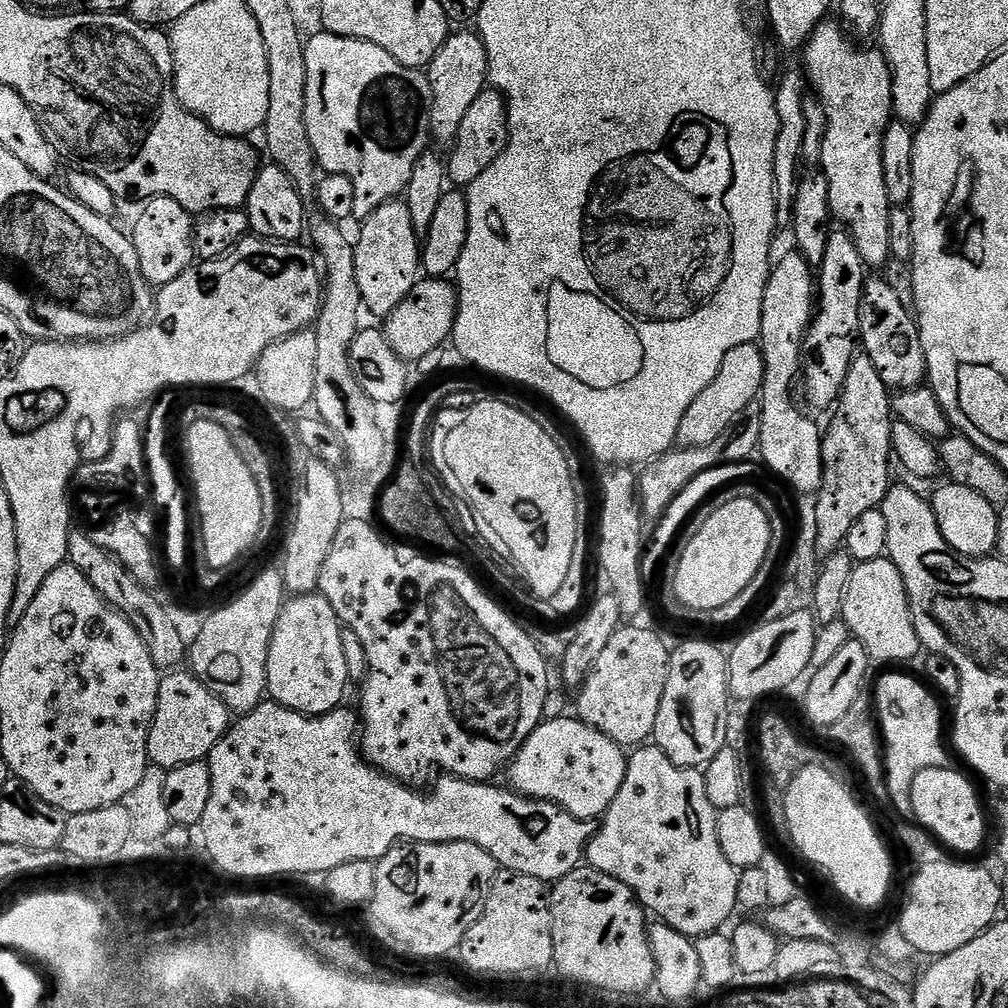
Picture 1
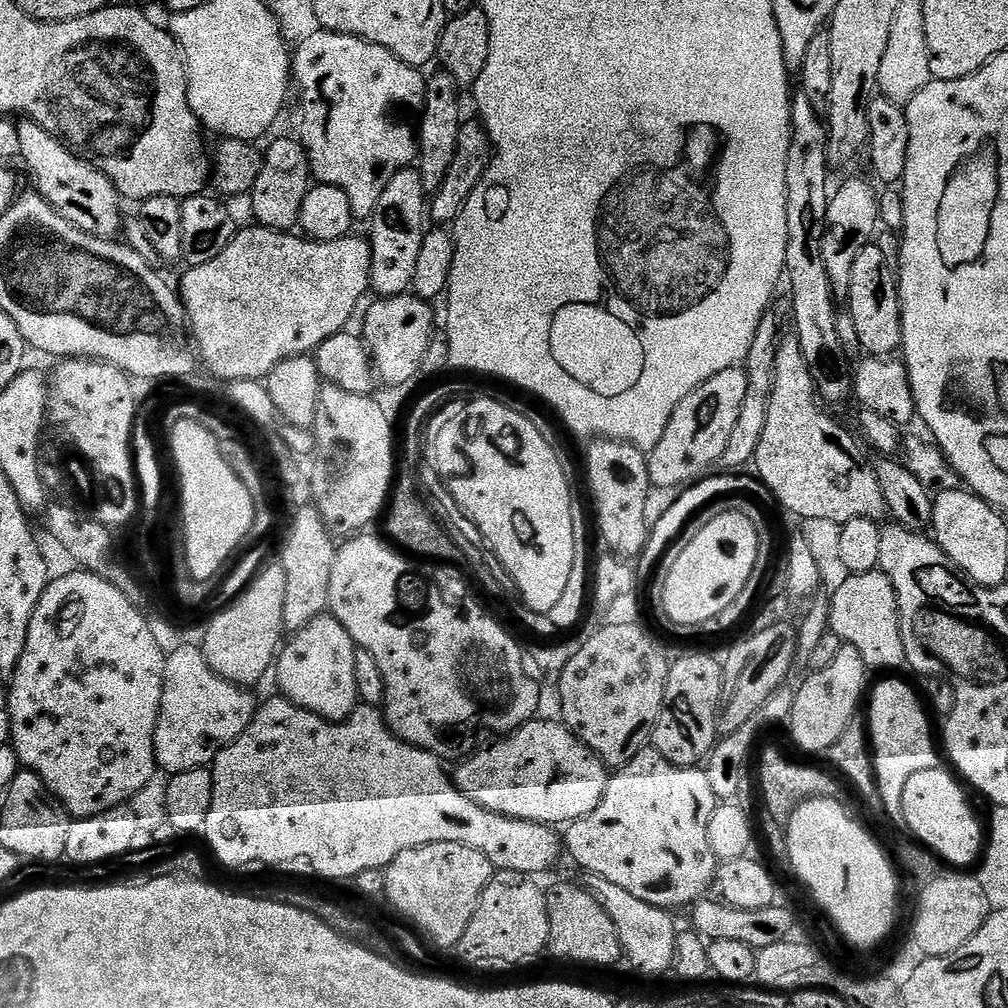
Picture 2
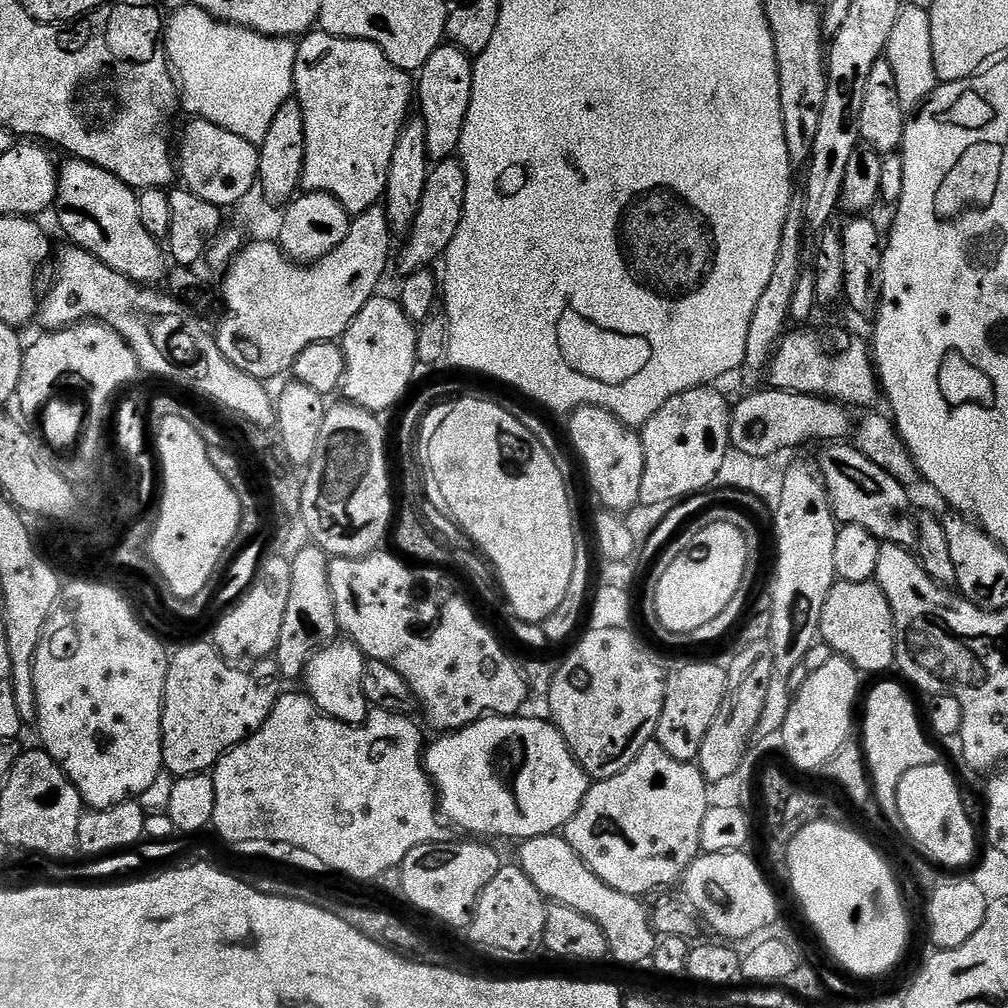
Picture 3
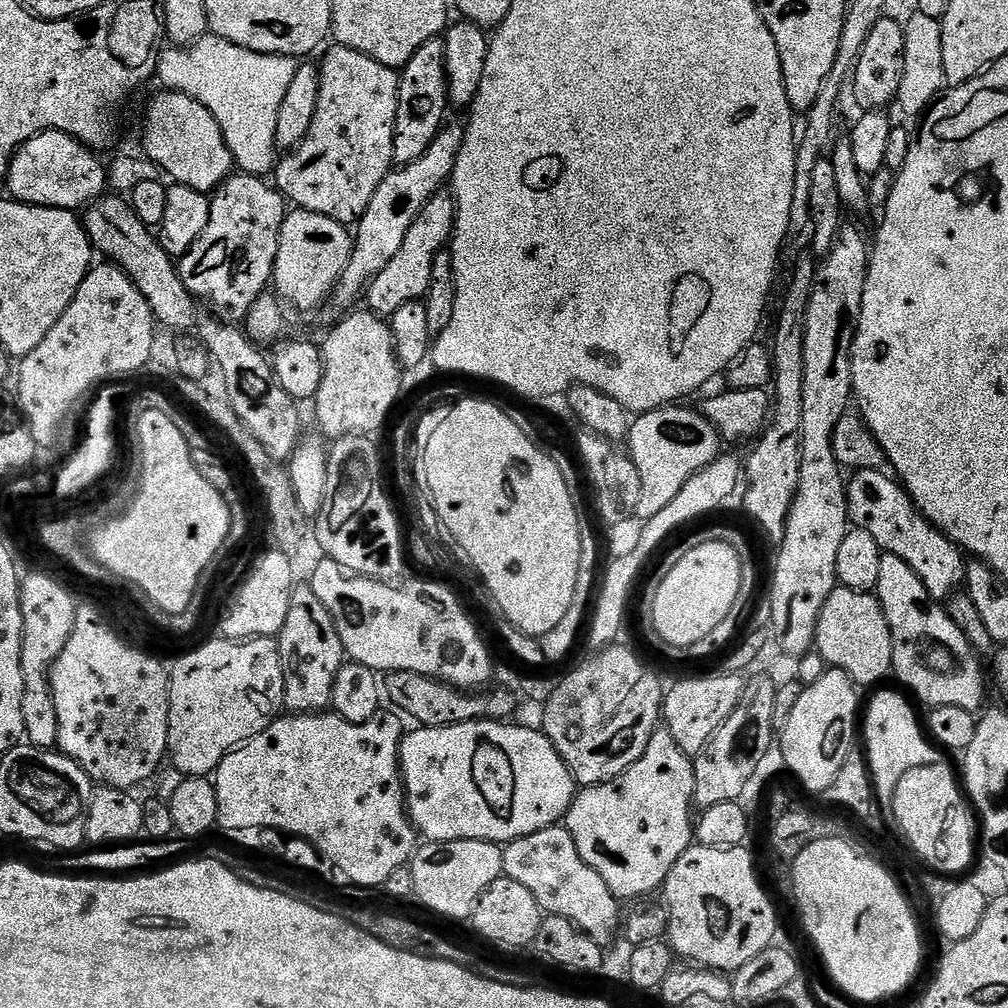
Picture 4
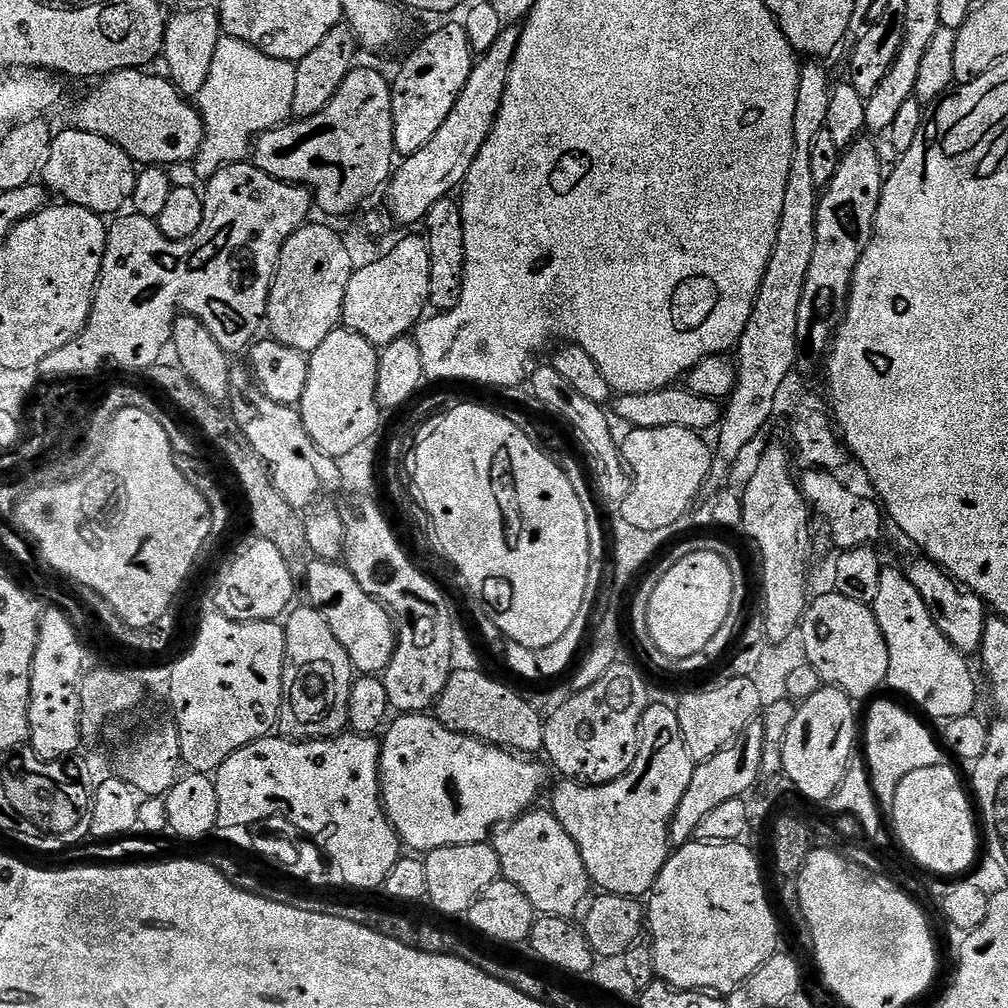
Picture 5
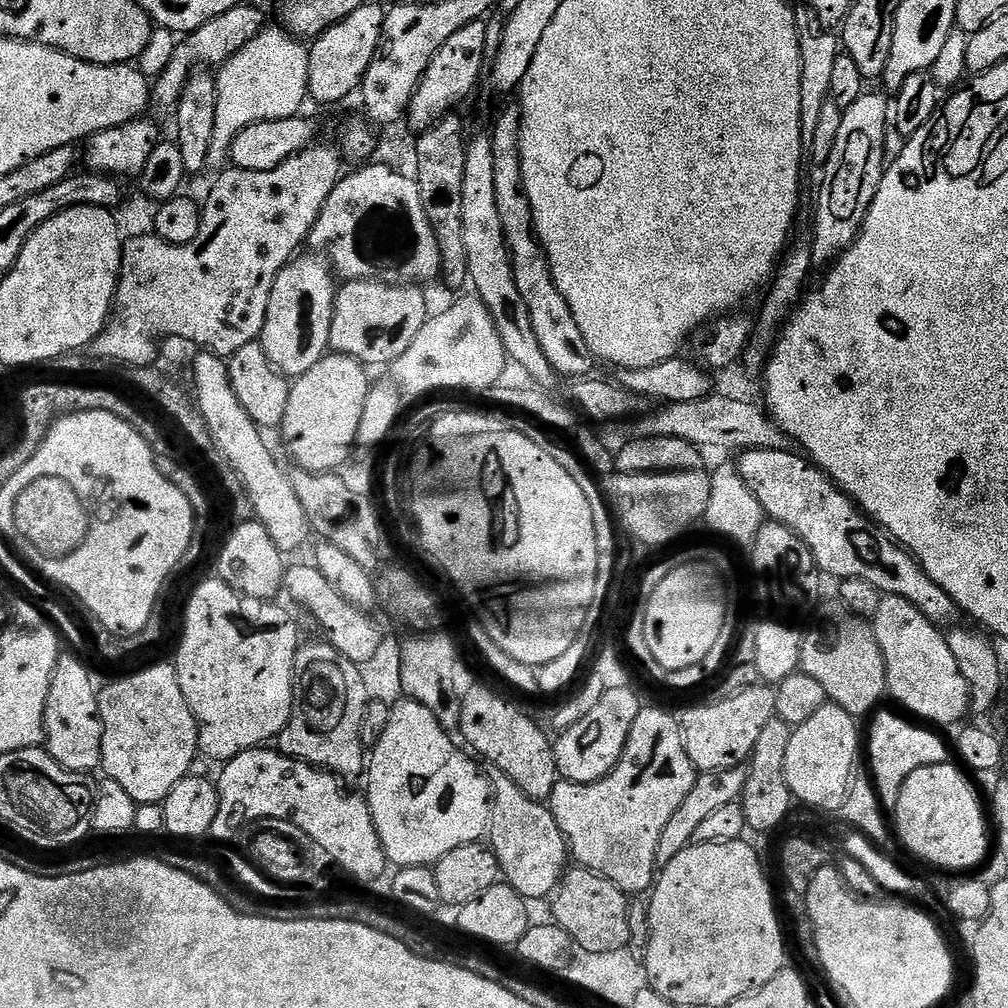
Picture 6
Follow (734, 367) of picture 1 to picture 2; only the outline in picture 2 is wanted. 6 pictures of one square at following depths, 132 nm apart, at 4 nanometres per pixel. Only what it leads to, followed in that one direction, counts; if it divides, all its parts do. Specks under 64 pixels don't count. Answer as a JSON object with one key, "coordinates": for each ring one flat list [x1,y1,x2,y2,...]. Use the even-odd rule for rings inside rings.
{"coordinates":[[743,367,727,368,678,402,678,410,674,410,670,422,666,422,666,430,658,446,654,446,646,456,651,487,683,489,699,481,711,464,719,465,726,442,730,442,730,434,734,434,734,426,738,426,747,385,748,376]]}

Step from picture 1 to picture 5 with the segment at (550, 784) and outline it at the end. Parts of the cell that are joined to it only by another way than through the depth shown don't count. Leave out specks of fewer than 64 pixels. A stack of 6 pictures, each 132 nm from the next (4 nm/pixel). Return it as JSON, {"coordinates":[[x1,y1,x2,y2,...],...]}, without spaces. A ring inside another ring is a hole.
{"coordinates":[[400,714,397,715,387,725,386,731,383,733,382,736,382,743,380,745,380,794,384,802,384,813,388,815,388,820,394,826,394,830,396,833,400,835,400,842,401,845,405,849,413,848,411,850,413,853,416,854,427,854,429,852,433,852,434,850,438,850,442,846,458,846,459,844,482,844,485,843,493,835,494,830,499,829,501,826,513,821,516,819,517,816,524,815,525,812,529,811,533,807,532,804,536,800,536,795,540,792,540,783,544,780,544,772,542,769,539,768,536,764,531,764,531,759,525,758,523,755,510,752,507,748,499,748,498,746,494,746,493,744,485,744,483,740,476,740,472,736,463,736,462,734,458,734,454,730,450,730,446,726,442,726,438,721,436,721,435,715,432,714]]}

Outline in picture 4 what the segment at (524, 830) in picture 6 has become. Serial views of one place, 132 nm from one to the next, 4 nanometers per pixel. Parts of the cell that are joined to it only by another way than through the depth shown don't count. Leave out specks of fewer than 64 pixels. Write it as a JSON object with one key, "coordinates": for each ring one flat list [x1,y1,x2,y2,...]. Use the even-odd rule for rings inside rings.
{"coordinates":[[553,826,546,830,538,830,529,836,503,845,504,849,504,875,509,876,514,882,522,882,530,894,538,902,541,913,549,916,561,916,574,922,586,935,594,938,602,946,608,946,621,935,622,932,622,907,621,901,606,886,602,874,594,870,584,861,582,854,578,854,578,846,574,846,574,838,568,833,567,827]]}

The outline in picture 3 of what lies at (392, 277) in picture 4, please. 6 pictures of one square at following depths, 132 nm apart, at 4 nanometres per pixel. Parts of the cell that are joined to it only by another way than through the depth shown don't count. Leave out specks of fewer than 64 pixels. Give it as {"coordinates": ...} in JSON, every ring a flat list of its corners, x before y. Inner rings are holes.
{"coordinates":[[453,158,451,160,442,160,431,165,428,177,426,178,426,186,422,190,422,202,418,206,418,214,414,218,411,228,408,229,406,233,406,239,408,239,408,245,404,249,399,249,398,260,400,256,400,268,401,273,407,274,409,272,418,272,424,269,427,269,429,266,432,266,432,263,439,261,444,255,444,251,450,246,450,242,454,242,454,234,458,234,458,222,462,222,462,210,464,209,464,203,466,202,466,170,464,169,463,164,460,163,459,159]]}

